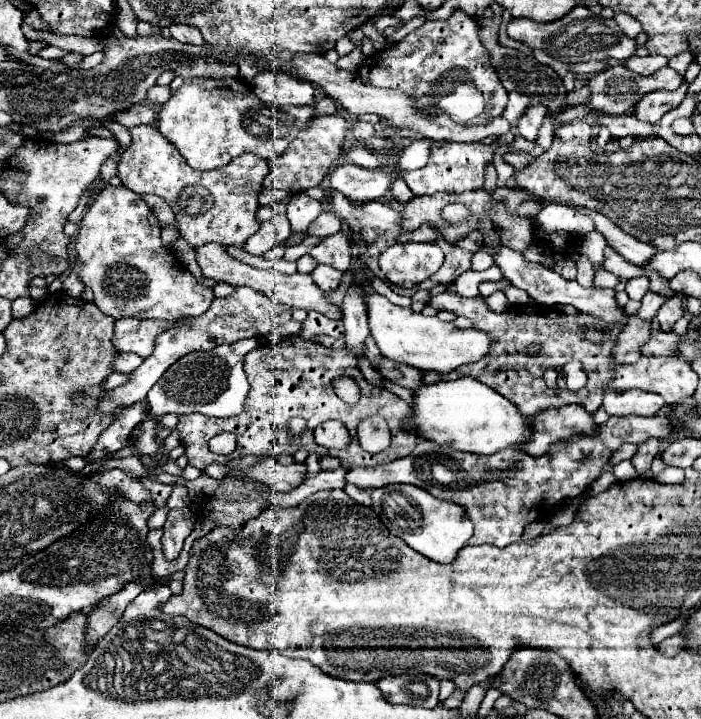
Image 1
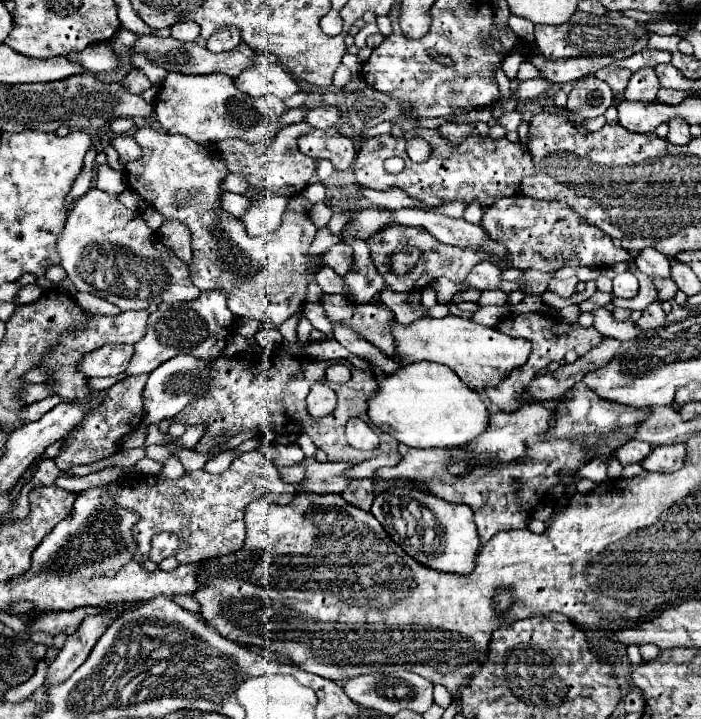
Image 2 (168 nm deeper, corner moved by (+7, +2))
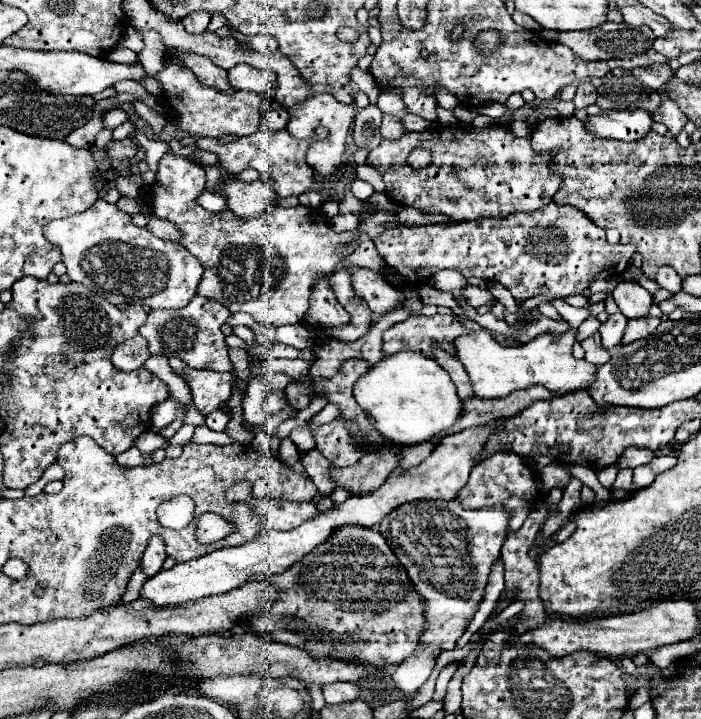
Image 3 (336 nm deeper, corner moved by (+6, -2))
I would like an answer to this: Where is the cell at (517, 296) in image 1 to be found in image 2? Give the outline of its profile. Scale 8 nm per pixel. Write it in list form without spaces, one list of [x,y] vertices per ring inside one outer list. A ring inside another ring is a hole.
[[[488,260],[480,262],[472,268],[472,272],[468,274],[464,284],[470,284],[480,290],[498,290],[502,284],[502,268]]]

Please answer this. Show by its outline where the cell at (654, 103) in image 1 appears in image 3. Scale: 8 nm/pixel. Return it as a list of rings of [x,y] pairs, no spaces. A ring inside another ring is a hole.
[[[653,64],[649,68],[633,68],[631,72],[637,80],[641,80],[653,90],[659,90],[675,74],[675,70],[669,70],[667,64]]]

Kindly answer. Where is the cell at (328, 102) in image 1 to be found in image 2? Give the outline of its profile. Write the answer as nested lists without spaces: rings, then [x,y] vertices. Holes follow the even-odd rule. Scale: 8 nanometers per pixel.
[[[302,106],[300,108],[290,108],[288,114],[282,116],[282,124],[286,126],[286,124],[292,124],[292,122],[302,122],[306,116],[308,116],[306,108],[302,108]]]

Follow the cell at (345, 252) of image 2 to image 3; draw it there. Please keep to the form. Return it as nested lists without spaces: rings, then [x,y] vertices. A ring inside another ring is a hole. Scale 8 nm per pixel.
[[[349,268],[353,278],[353,290],[357,296],[361,296],[369,308],[377,314],[385,314],[407,298],[395,284],[387,282],[383,274],[377,274],[367,268]]]

